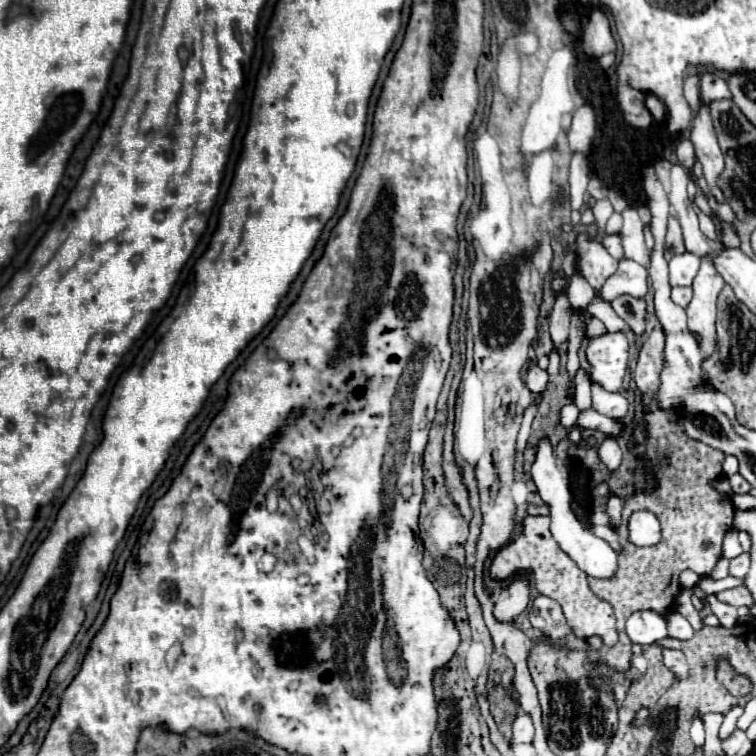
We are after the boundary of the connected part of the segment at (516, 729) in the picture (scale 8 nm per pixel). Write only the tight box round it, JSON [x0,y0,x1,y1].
[512,712,534,744]

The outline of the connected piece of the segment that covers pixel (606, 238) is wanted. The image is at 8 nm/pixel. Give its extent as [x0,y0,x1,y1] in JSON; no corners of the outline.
[602,234,622,258]

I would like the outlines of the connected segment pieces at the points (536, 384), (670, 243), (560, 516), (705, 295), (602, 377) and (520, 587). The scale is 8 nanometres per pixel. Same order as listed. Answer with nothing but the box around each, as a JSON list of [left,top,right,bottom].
[[524,366,548,394],[666,216,684,254],[532,438,618,578],[686,260,724,356],[586,332,628,392],[492,576,528,622]]

